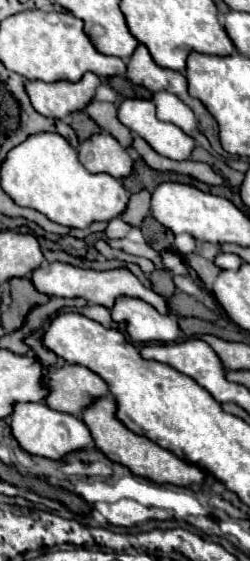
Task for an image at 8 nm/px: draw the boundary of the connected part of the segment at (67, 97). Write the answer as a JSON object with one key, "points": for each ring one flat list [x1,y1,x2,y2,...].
{"points":[[84,73,84,77,76,83,72,81,26,81,26,93,30,97,32,107,44,115,54,119,64,119,72,111,84,109,88,101,94,97,94,89,100,85,98,75]]}

